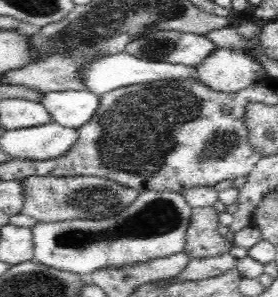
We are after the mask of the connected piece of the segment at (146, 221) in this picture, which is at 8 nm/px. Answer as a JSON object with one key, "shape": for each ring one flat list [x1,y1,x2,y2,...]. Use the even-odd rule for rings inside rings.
{"shape":[[145,190,120,214,105,219,68,219,33,225,35,259,47,267,88,276,99,269,121,269,183,251,192,207,175,191]]}

